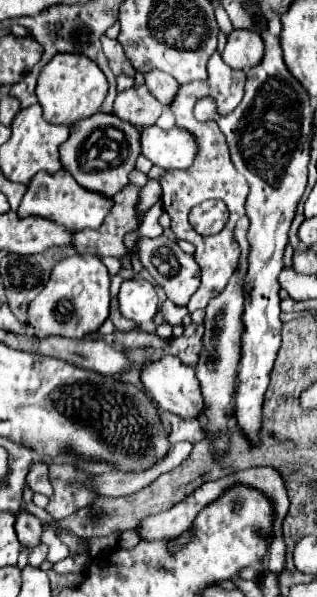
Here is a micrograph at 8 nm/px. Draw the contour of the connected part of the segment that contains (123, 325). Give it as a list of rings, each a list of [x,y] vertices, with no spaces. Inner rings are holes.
[[[113,300],[113,302],[111,302],[111,320],[113,320],[113,324],[115,324],[115,328],[117,328],[119,332],[129,332],[129,330],[139,328],[135,322],[131,322],[131,320],[123,318],[123,316],[117,312],[117,300]]]

